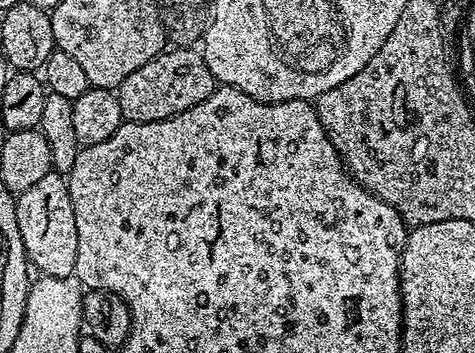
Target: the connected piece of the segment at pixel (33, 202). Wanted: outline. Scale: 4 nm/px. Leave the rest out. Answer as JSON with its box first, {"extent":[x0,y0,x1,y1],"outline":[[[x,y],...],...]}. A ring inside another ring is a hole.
{"extent":[16,170,78,278],"outline":[[[53,170],[34,182],[30,190],[16,196],[18,234],[22,234],[28,263],[40,276],[66,278],[76,271],[78,262],[78,226],[74,226],[74,202],[70,202],[67,179]]]}

